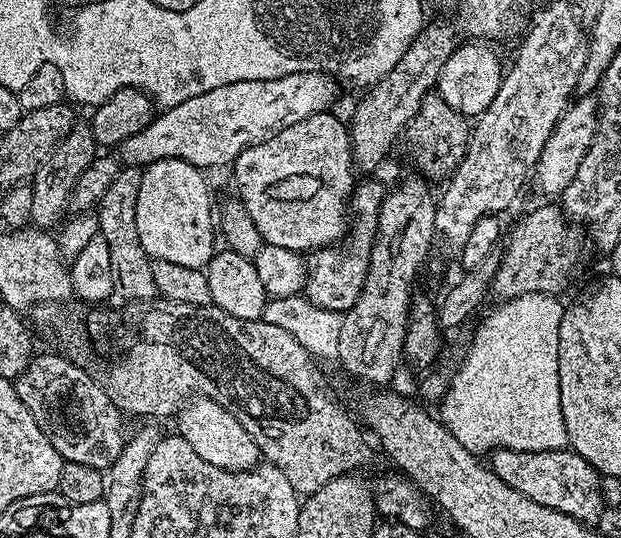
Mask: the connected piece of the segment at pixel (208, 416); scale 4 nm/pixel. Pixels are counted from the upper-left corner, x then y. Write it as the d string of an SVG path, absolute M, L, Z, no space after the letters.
M200 395L194 396L176 414L176 421L176 432L183 439L187 439L187 443L191 443L195 455L207 459L207 463L212 463L215 467L223 467L232 473L241 473L244 469L252 469L262 460L261 448L257 446L255 439L251 439L251 435L247 435L243 423L239 423L239 419L231 415L231 411L227 411L211 399Z

